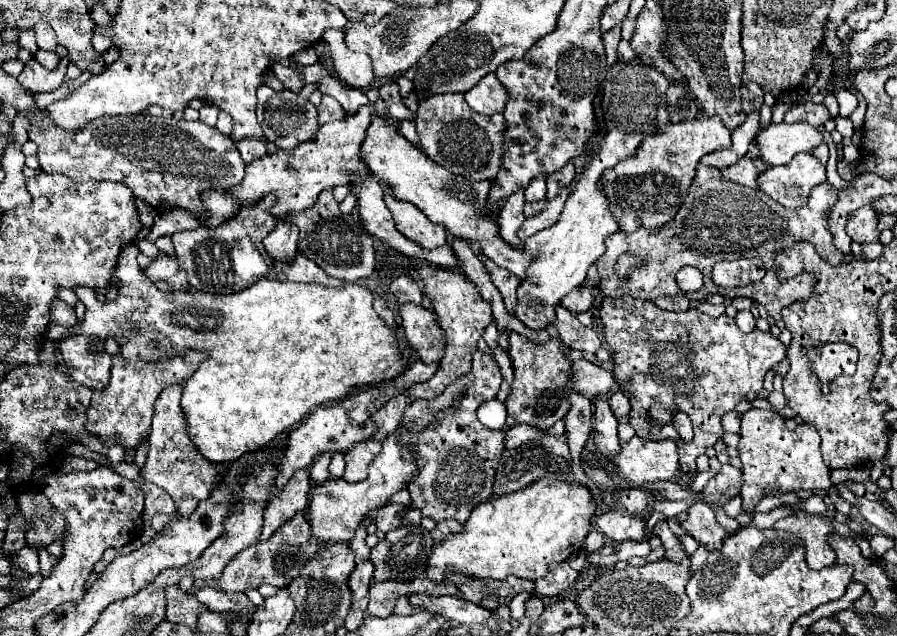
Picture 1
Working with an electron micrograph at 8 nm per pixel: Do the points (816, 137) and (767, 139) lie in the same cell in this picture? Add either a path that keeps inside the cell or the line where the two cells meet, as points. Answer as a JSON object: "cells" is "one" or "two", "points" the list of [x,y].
{"cells":"one","points":[[791,136]]}

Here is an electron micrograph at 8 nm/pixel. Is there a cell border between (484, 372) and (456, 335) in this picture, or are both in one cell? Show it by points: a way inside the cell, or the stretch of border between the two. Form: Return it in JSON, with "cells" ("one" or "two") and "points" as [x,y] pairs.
{"cells":"two","points":[[415,399],[434,399],[442,394],[452,382],[469,374],[469,371],[474,367],[474,355],[478,351]]}

